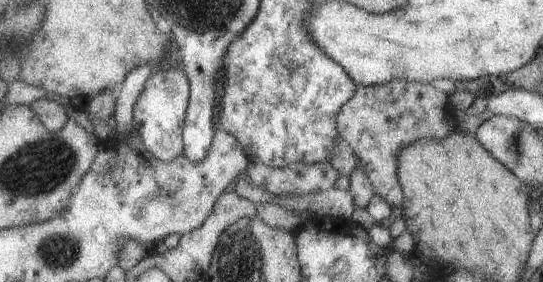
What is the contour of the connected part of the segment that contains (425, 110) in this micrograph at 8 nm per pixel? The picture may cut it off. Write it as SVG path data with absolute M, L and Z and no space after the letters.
M390 80L385 84L357 84L353 96L337 113L338 136L349 144L359 166L371 182L371 190L389 206L402 206L403 194L397 180L397 152L419 138L443 140L460 127L458 114L450 106L448 95L430 83Z

